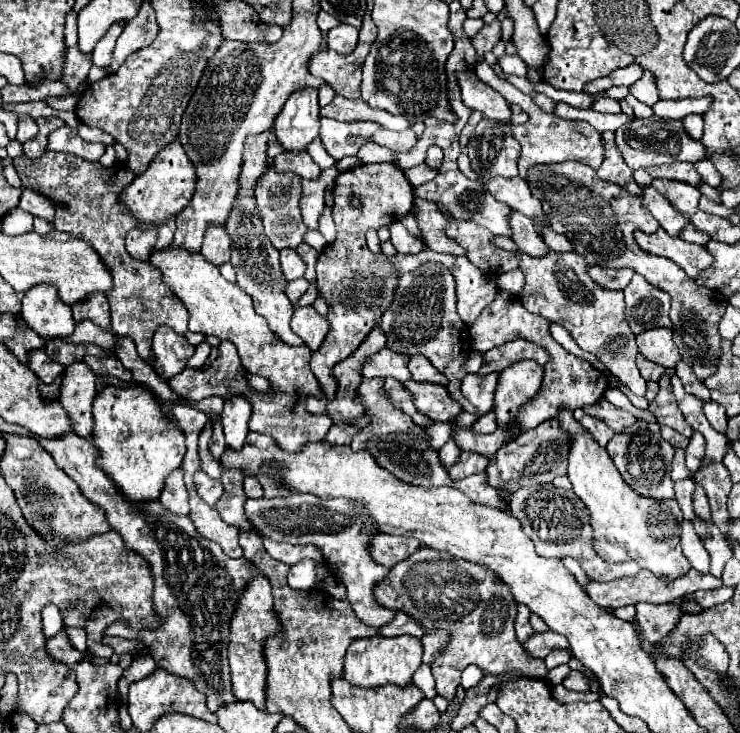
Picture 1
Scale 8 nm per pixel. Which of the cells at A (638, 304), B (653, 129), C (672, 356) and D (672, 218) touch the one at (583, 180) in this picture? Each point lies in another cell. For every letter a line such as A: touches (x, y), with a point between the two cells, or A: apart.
A: touches (661, 290)
B: apart
C: touches (675, 343)
D: touches (649, 212)

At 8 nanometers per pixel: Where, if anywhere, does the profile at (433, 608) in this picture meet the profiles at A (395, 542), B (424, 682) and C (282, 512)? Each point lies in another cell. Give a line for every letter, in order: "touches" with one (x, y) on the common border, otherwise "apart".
A: touches (405, 558)
B: touches (434, 680)
C: touches (374, 596)

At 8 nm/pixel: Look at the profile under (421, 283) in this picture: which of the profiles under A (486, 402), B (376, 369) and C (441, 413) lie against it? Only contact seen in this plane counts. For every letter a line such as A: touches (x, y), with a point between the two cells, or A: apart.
A: touches (465, 397)
B: touches (397, 352)
C: touches (454, 399)

